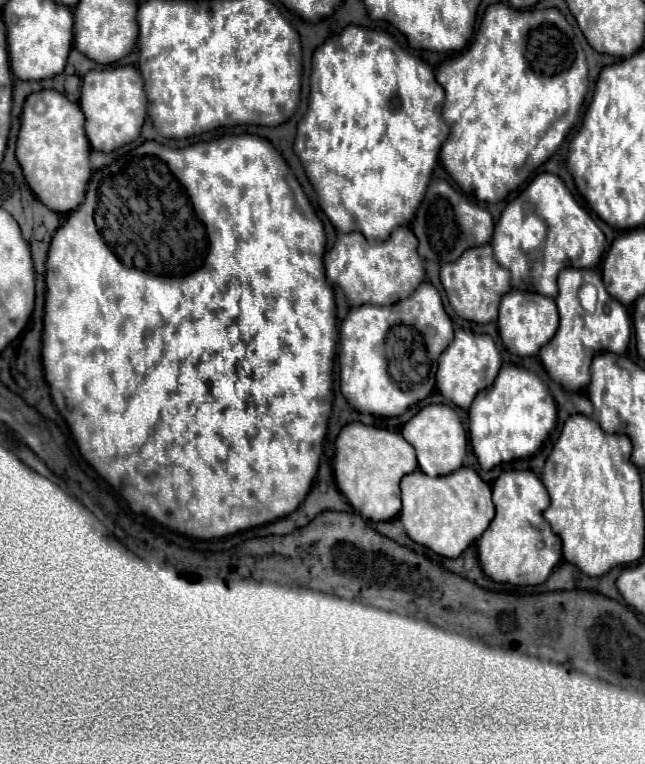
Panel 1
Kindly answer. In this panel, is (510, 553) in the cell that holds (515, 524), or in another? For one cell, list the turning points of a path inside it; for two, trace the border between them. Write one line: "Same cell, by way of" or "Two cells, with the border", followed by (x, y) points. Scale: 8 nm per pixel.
Same cell, by way of (499, 537)

